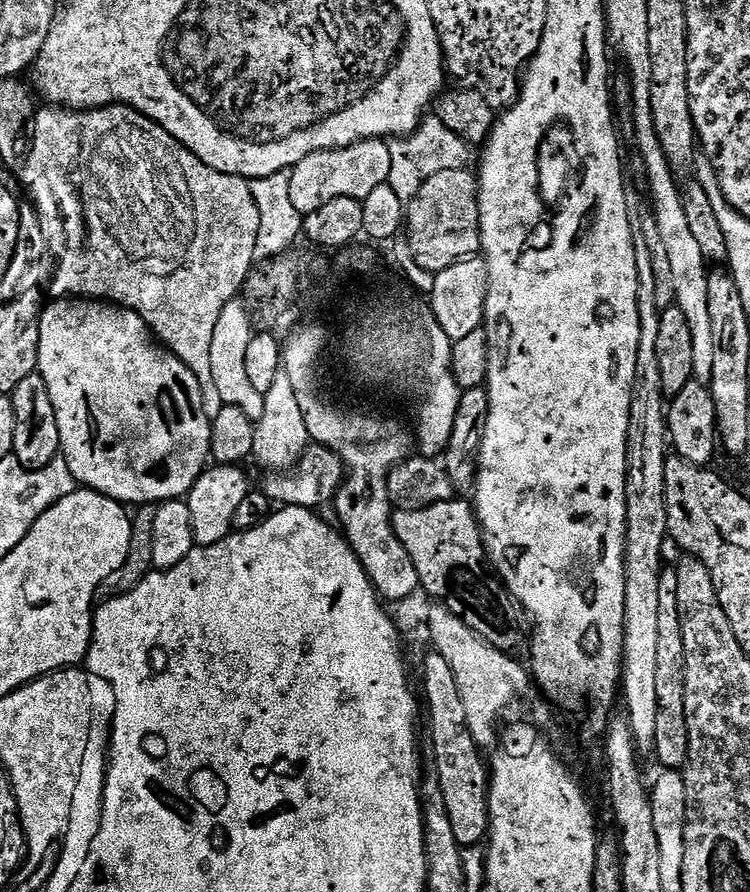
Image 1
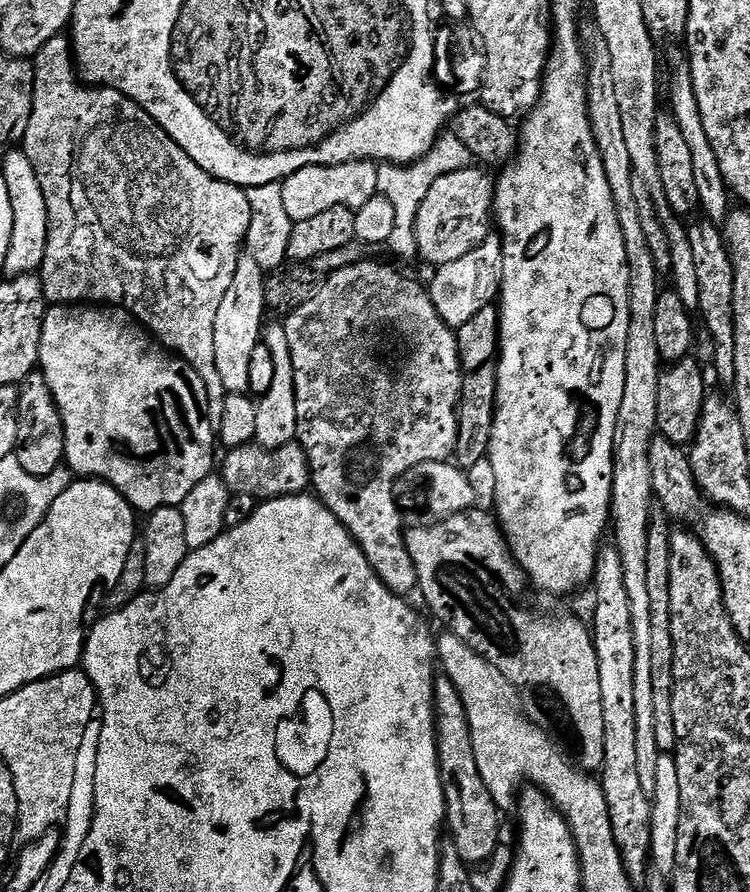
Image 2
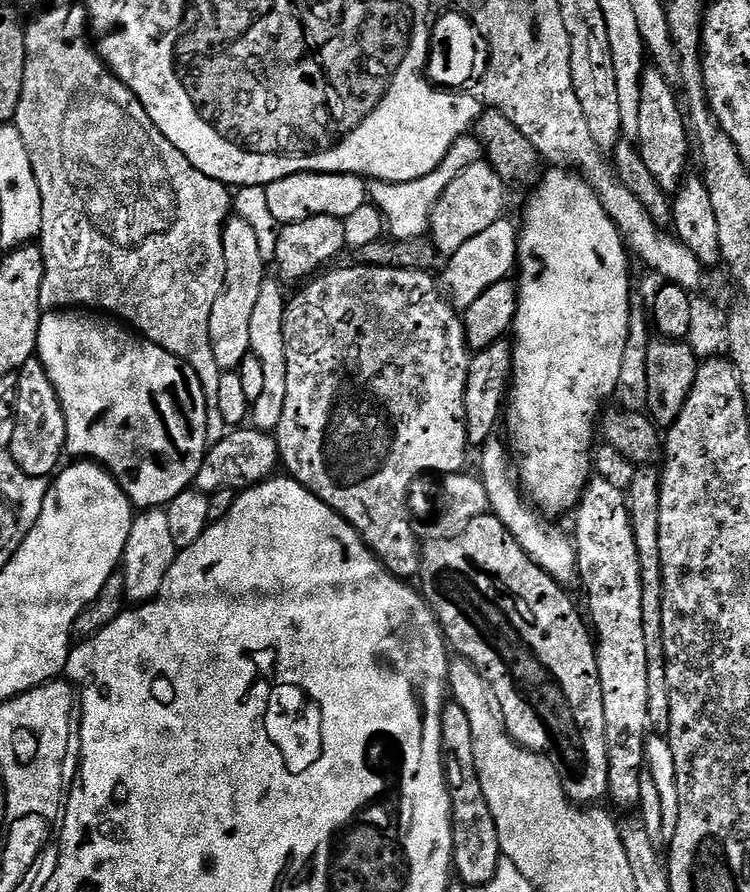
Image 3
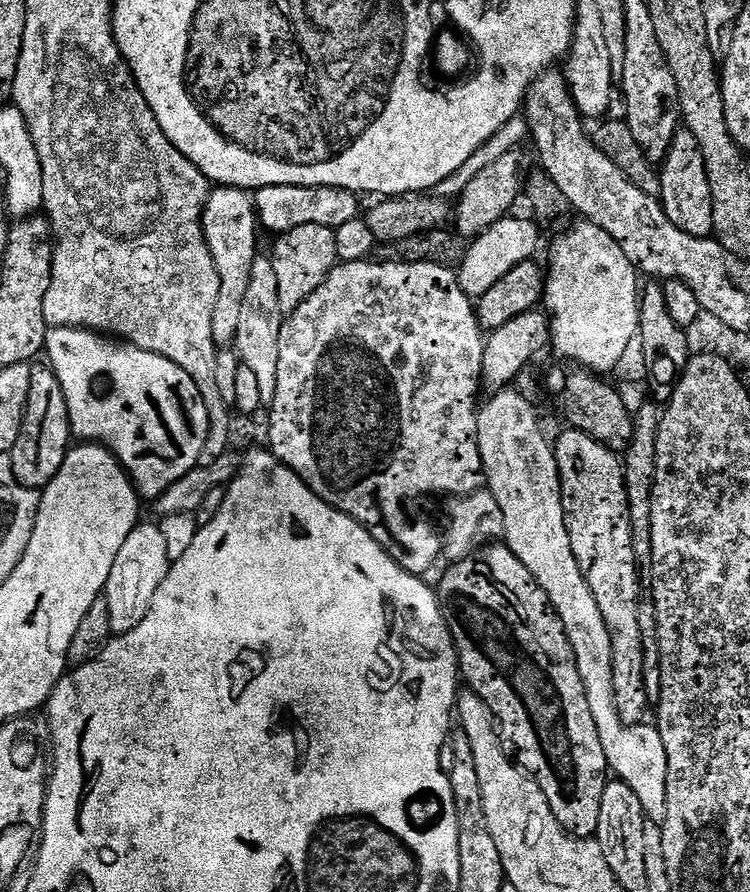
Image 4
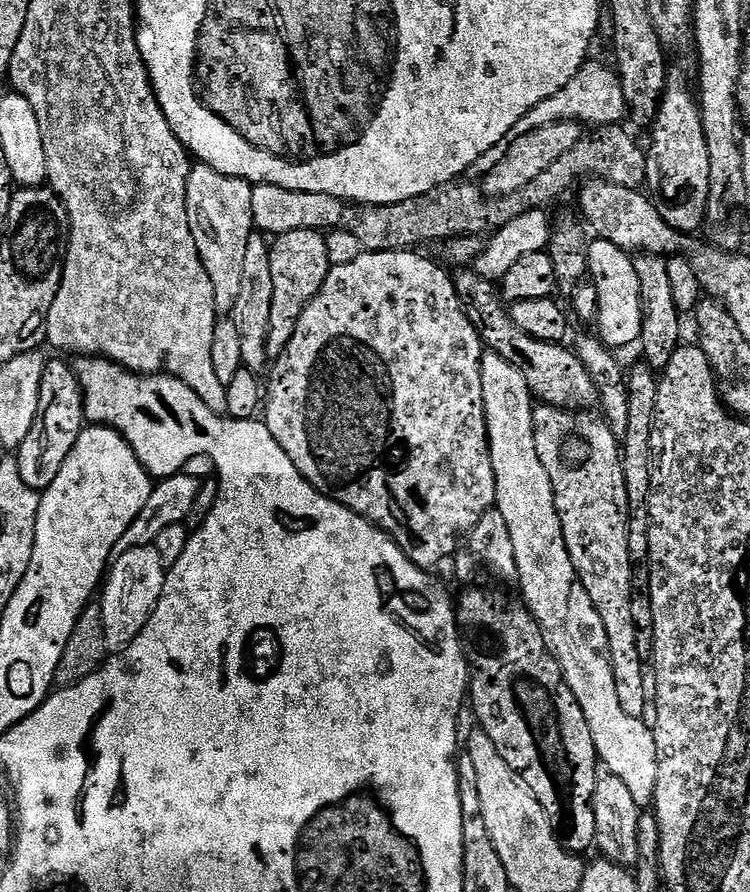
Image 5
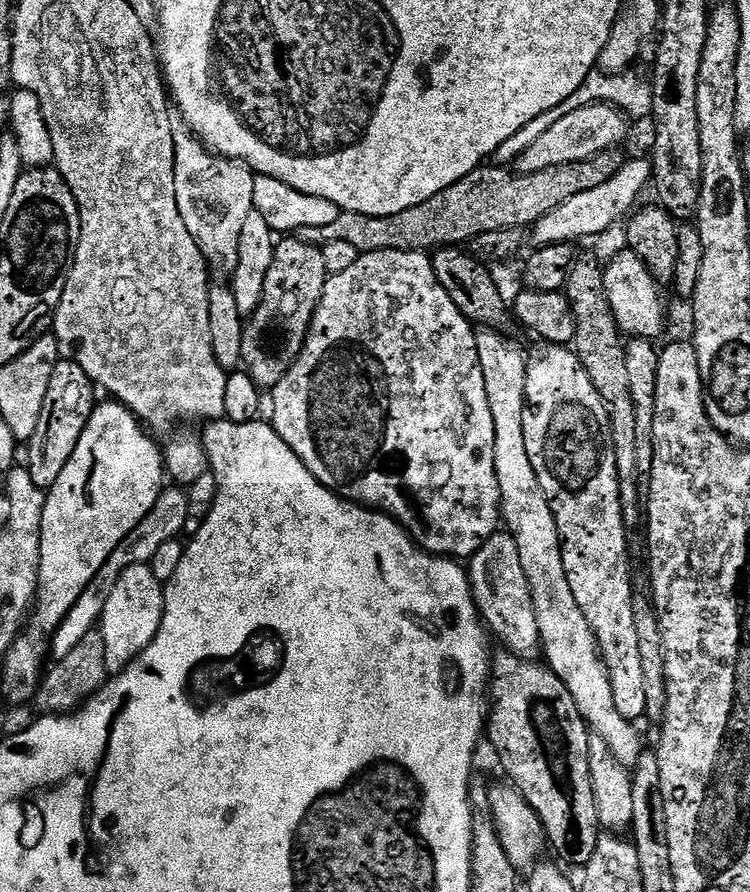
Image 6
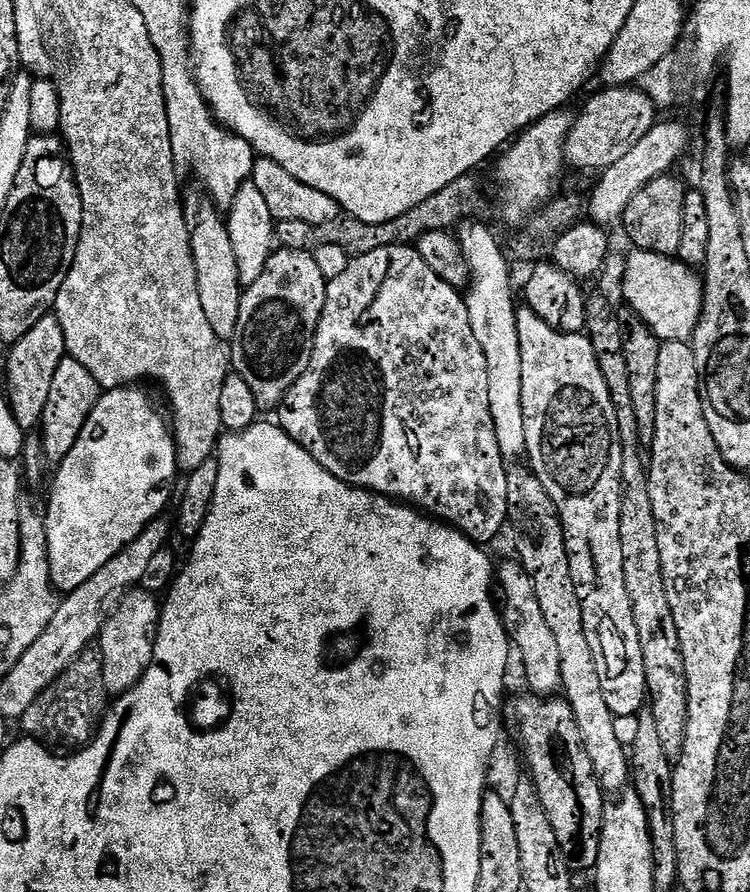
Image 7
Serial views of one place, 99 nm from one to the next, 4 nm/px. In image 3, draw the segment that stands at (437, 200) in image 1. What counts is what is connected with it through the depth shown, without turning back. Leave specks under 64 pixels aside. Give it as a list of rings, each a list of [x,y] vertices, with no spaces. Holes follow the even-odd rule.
[[[487,162],[470,166],[470,170],[462,170],[462,174],[458,174],[458,178],[446,188],[438,206],[434,206],[432,211],[430,239],[433,246],[445,257],[450,257],[460,247],[466,246],[470,238],[482,234],[486,226],[494,226],[494,222],[505,215],[504,188],[506,181]]]

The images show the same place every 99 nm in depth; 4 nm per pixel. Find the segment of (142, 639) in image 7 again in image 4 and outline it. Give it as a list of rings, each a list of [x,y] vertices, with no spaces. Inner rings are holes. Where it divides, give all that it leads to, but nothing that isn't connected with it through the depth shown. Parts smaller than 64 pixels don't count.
[[[137,523],[136,529],[122,542],[122,550],[114,558],[114,570],[110,570],[108,585],[104,587],[103,599],[110,606],[110,626],[115,635],[121,636],[134,630],[146,618],[150,606],[154,602],[154,594],[158,594],[158,586],[162,586],[162,578],[168,573],[169,559],[166,554],[166,538],[162,535],[159,523]]]

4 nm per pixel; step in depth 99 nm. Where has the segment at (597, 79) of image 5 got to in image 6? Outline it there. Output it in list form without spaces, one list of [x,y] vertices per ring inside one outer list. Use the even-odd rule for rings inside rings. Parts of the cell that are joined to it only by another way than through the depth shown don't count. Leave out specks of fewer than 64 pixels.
[[[593,70],[586,78],[586,82],[582,82],[582,86],[578,86],[578,90],[574,90],[574,94],[570,94],[570,98],[566,98],[566,102],[554,106],[554,110],[546,110],[546,114],[538,114],[538,118],[526,122],[526,126],[522,126],[522,130],[518,130],[518,134],[514,134],[514,138],[506,138],[506,142],[502,142],[502,146],[498,146],[494,157],[495,163],[500,166],[508,166],[511,165],[511,160],[512,163],[519,161],[520,156],[527,148],[534,142],[538,142],[538,138],[542,138],[542,134],[546,134],[546,130],[550,130],[550,126],[554,126],[554,122],[559,122],[562,118],[566,118],[566,114],[570,114],[570,110],[578,110],[582,106],[590,106],[594,103],[615,104],[631,119],[649,119],[653,110],[652,86],[645,77],[643,79],[634,73],[608,73]]]

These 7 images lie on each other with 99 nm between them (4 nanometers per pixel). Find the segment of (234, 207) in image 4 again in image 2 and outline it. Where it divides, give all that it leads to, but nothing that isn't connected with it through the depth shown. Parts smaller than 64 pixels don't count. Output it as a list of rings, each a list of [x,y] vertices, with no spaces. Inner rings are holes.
[[[241,255],[238,268],[234,270],[234,282],[230,282],[230,290],[226,290],[222,306],[218,306],[218,318],[214,318],[214,362],[218,362],[218,375],[229,394],[248,392],[250,354],[254,354],[256,347],[262,343],[262,325],[265,323],[265,275],[266,272],[254,262],[254,258]]]

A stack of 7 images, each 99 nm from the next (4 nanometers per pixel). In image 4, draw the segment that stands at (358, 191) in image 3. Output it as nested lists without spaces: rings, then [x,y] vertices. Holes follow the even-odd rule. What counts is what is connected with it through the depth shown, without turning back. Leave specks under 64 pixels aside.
[[[266,186],[254,192],[256,214],[272,234],[289,232],[298,226],[326,226],[338,229],[361,215],[357,193],[345,188],[307,188],[306,186]]]

